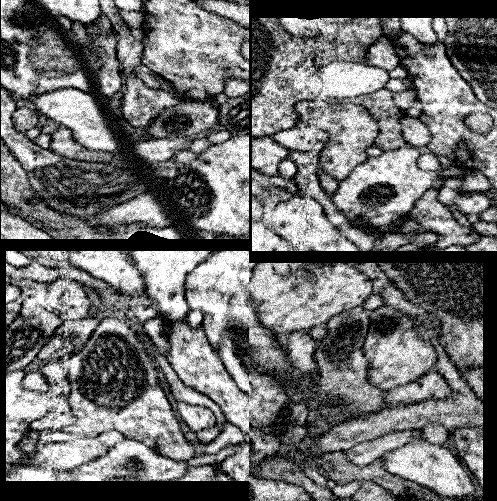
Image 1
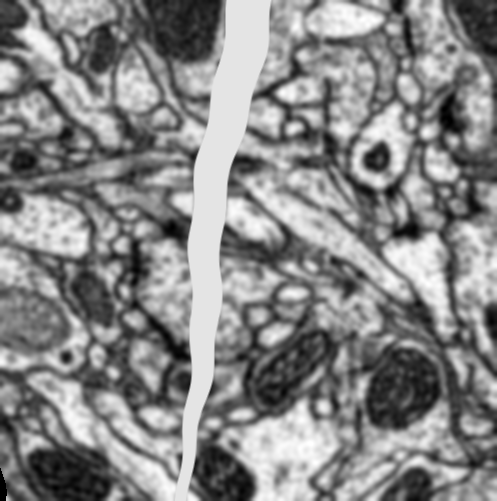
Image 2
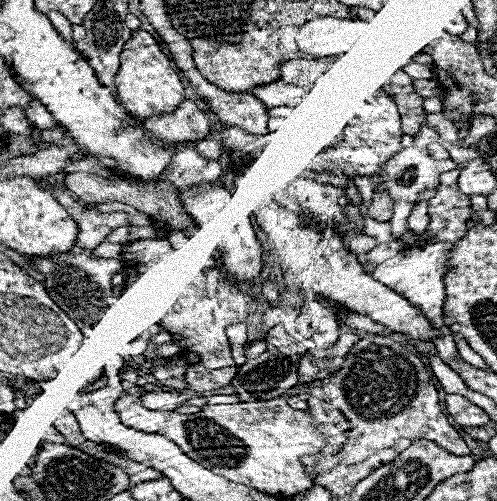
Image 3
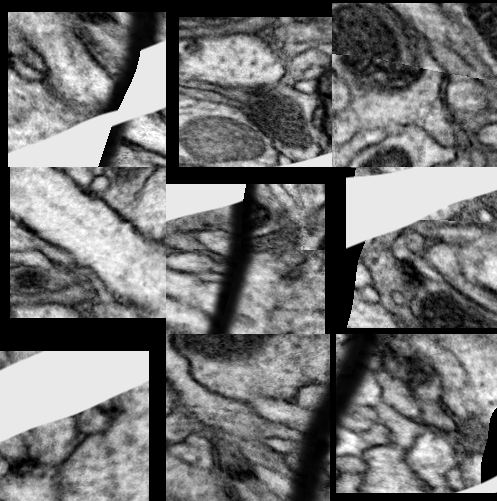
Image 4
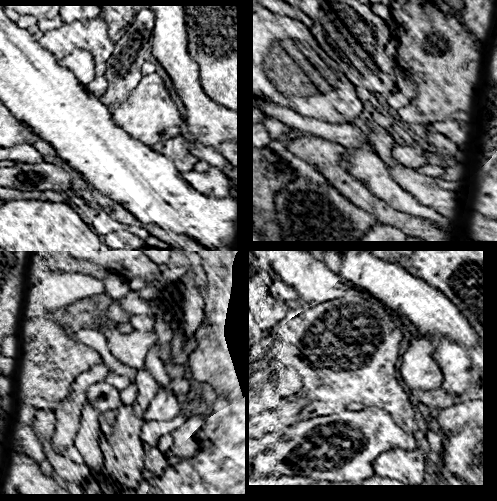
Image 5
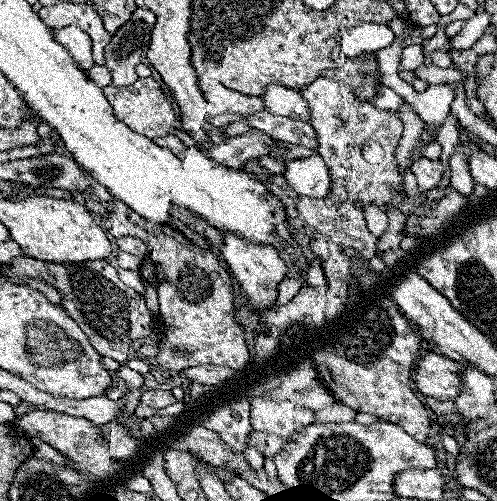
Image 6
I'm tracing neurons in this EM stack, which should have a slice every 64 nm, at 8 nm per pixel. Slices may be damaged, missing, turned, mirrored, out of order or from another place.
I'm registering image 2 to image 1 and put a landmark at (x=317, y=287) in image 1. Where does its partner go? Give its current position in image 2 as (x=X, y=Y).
(x=84, y=1)

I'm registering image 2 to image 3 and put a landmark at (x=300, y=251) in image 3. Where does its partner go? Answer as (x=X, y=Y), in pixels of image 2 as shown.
(x=305, y=225)

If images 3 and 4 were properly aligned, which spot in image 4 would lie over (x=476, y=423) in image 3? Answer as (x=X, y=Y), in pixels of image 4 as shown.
(x=469, y=113)

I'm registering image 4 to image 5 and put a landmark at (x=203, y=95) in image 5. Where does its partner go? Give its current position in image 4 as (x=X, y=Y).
(x=194, y=381)

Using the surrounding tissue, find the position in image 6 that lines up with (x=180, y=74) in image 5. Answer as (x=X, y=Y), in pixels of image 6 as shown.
(x=179, y=82)

